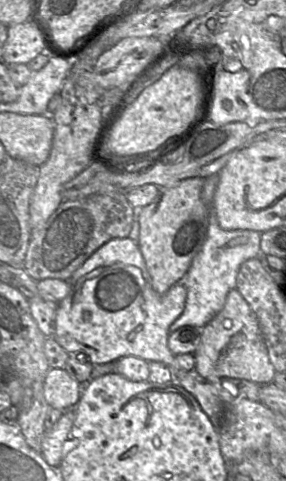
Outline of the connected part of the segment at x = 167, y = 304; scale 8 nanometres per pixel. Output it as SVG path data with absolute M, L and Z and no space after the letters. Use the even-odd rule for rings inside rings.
M127 237L114 238L103 244L72 274L68 284L70 292L56 305L53 333L54 339L68 354L84 353L94 366L114 363L126 356L163 363L171 373L171 383L189 392L212 423L219 427L224 403L210 382L200 378L194 370L185 371L180 368L167 345L169 328L185 308L187 290L183 282L177 282L164 294L154 291L137 242Z

